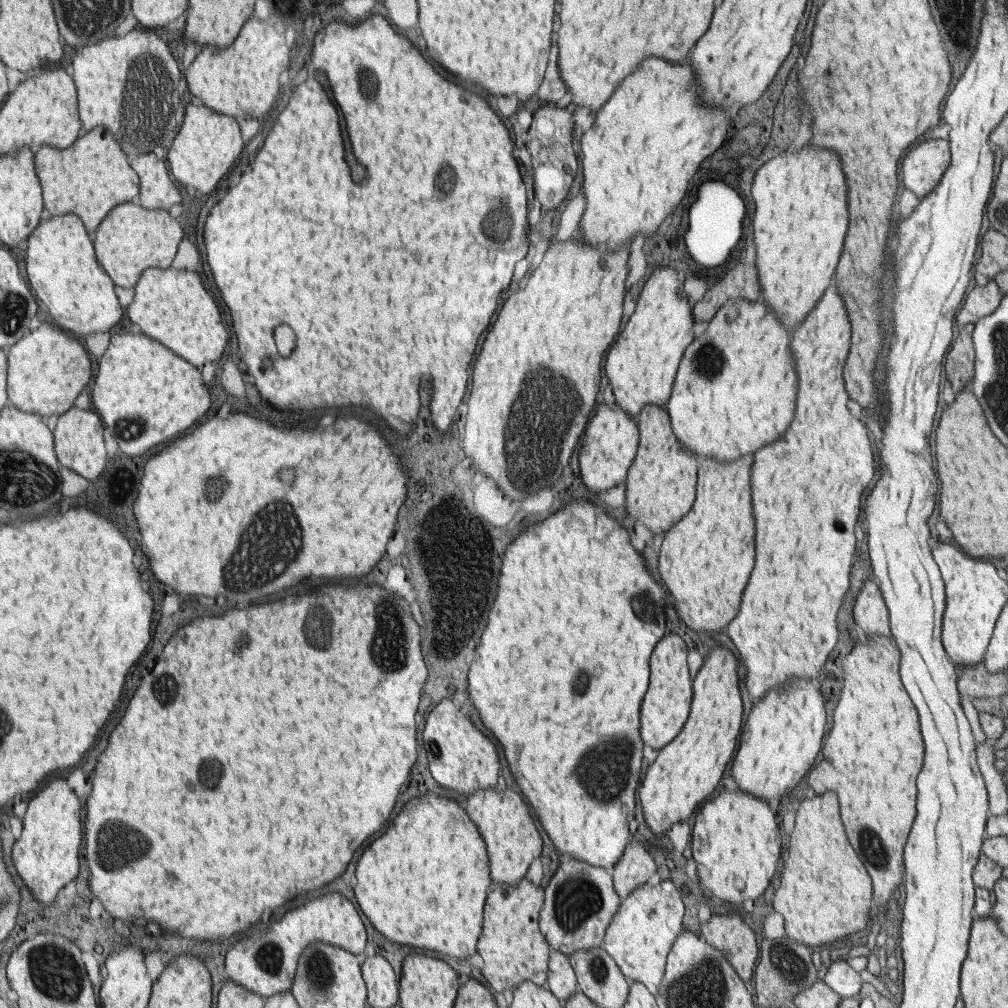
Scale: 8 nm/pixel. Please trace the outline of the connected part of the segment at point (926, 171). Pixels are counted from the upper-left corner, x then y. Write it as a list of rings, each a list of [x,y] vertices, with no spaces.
[[[924,140],[906,154],[900,166],[902,182],[918,198],[924,197],[938,186],[950,162],[949,140]]]

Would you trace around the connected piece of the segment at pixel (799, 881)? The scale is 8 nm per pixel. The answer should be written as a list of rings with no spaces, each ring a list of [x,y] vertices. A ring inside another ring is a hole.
[[[828,792],[803,800],[797,806],[794,830],[788,840],[788,858],[784,860],[780,886],[774,892],[772,902],[773,910],[783,917],[786,938],[793,942],[798,941],[806,947],[813,947],[838,942],[854,932],[864,930],[874,904],[873,885],[864,868],[866,866],[860,862],[842,826],[836,794]]]

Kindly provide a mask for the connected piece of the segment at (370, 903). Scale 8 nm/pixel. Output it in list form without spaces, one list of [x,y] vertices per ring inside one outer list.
[[[436,794],[408,800],[388,830],[364,850],[355,872],[354,893],[360,910],[390,941],[458,958],[468,958],[477,952],[483,932],[482,908],[493,879],[491,859],[478,825],[456,800]]]

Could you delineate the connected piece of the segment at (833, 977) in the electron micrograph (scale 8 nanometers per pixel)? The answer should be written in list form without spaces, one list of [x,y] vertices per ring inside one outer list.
[[[834,960],[825,975],[826,977],[822,980],[842,999],[856,996],[865,986],[860,973],[852,969],[846,960]]]

